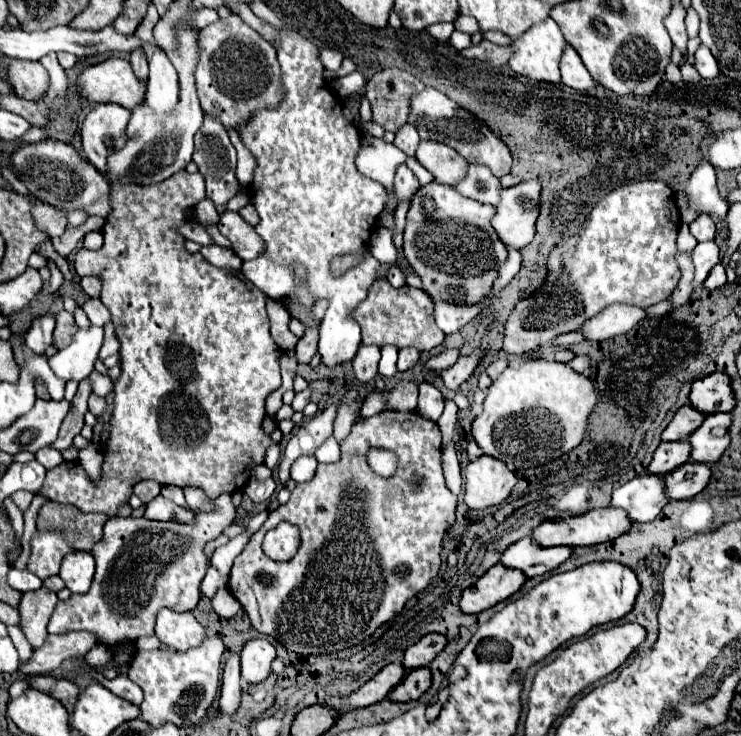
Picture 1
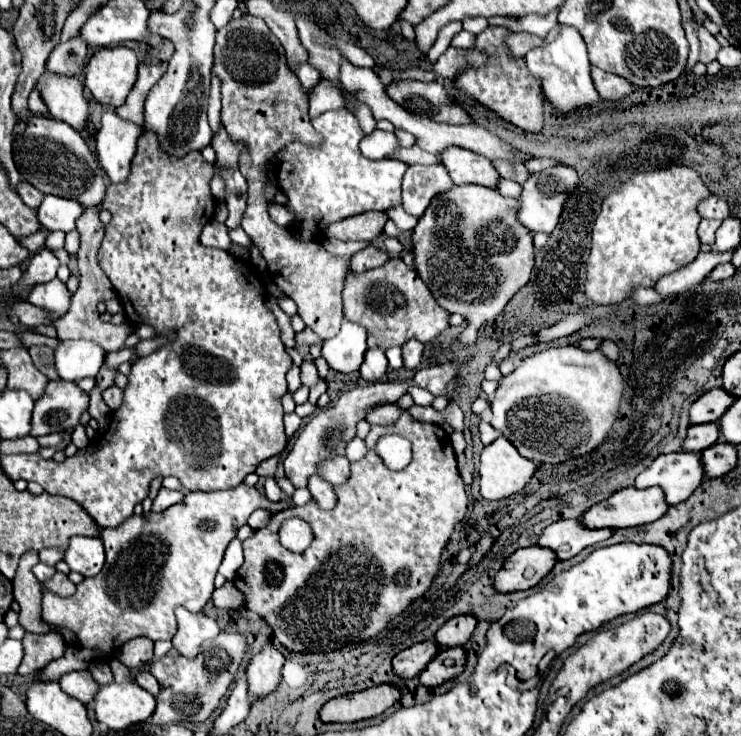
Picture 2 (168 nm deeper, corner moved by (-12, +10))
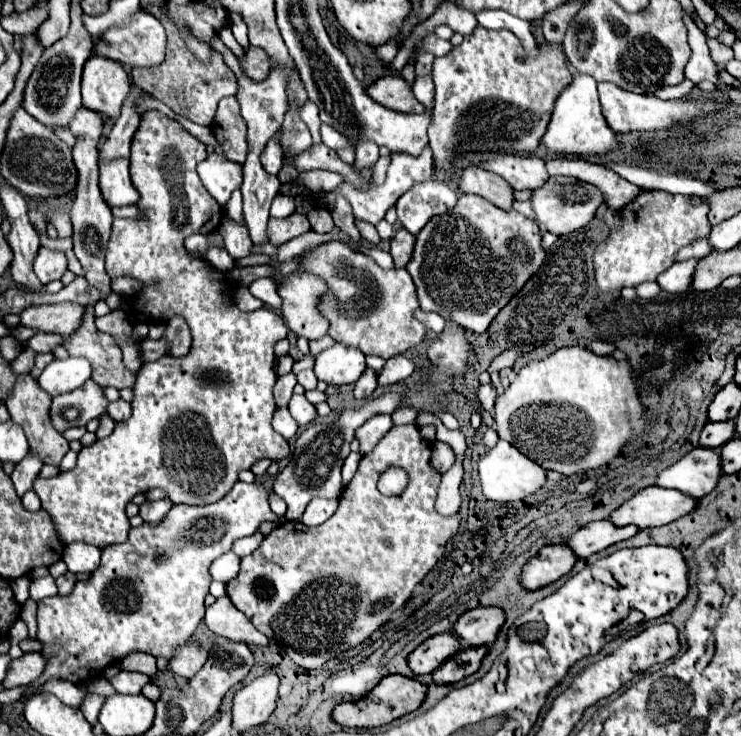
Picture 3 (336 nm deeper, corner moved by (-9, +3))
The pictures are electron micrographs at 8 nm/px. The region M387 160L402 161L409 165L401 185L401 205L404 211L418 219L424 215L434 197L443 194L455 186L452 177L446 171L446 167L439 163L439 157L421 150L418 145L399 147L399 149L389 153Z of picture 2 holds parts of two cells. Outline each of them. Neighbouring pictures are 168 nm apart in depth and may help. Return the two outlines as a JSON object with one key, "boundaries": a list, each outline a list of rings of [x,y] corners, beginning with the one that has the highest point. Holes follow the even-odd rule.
{"boundaries":[[[[418,145],[412,147],[399,147],[399,149],[389,153],[387,160],[402,161],[406,165],[434,165],[439,163],[439,157],[421,150]]],[[[441,163],[411,164],[406,169],[401,185],[401,205],[408,214],[420,218],[431,200],[454,187],[452,177]]]]}

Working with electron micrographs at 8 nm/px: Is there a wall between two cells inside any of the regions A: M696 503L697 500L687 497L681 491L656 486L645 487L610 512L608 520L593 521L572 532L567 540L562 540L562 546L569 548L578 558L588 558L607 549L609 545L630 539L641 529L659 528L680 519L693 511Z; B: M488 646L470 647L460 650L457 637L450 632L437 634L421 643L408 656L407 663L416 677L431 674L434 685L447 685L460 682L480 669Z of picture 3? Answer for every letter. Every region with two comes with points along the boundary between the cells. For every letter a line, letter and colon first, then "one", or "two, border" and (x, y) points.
A: two, border (607, 520), (617, 526), (634, 525), (639, 530)
B: two, border (459, 649), (455, 654), (449, 656), (431, 675)

